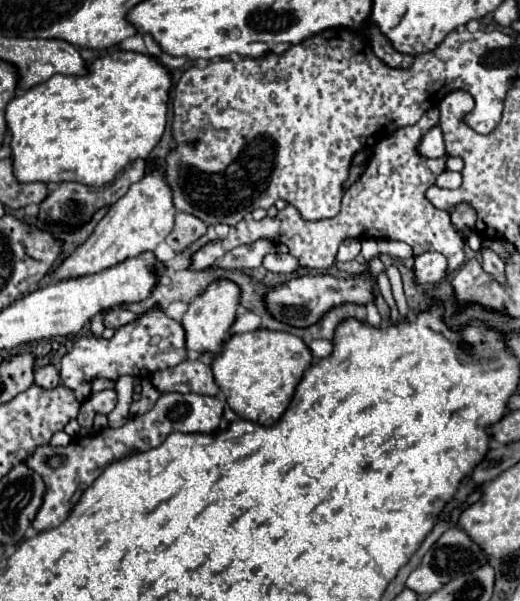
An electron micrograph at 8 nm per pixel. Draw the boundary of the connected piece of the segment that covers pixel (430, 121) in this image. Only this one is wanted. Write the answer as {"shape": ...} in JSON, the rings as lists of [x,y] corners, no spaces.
{"shape":[[[434,107],[427,111],[416,123],[410,127],[402,127],[394,131],[390,137],[382,139],[374,147],[374,155],[366,165],[362,177],[344,193],[342,209],[336,217],[324,221],[304,221],[296,207],[288,205],[286,209],[278,211],[276,217],[264,217],[262,221],[242,219],[240,223],[230,227],[228,237],[210,241],[202,245],[190,259],[190,269],[200,271],[216,265],[218,259],[224,257],[234,247],[254,243],[258,239],[268,239],[274,245],[284,243],[300,261],[300,267],[306,269],[320,269],[328,271],[336,261],[338,245],[346,239],[392,239],[404,241],[412,247],[414,257],[426,251],[438,251],[448,259],[446,273],[452,273],[464,265],[464,241],[458,235],[456,227],[450,223],[450,213],[436,209],[426,199],[426,189],[434,185],[436,177],[446,169],[446,157],[428,159],[418,153],[418,145],[422,135],[439,124],[439,110]]]}

